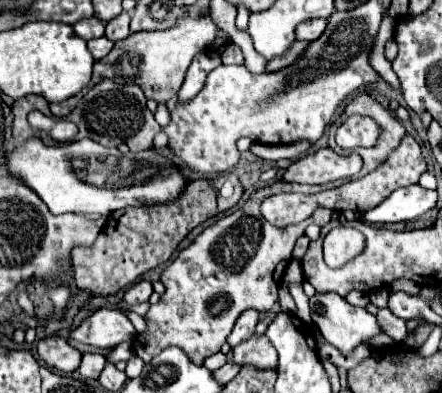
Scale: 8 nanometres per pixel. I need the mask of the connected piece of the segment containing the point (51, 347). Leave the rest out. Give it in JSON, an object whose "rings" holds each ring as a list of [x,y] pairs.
{"rings":[[[46,336],[38,342],[38,356],[58,372],[74,372],[80,366],[82,354],[60,336]]]}

